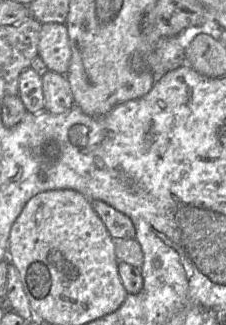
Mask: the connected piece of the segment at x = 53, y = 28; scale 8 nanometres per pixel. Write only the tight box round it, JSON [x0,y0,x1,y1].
[38,23,71,76]

